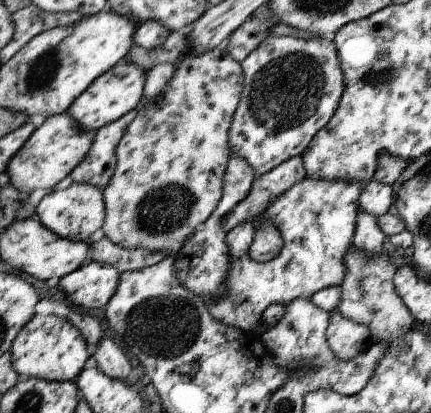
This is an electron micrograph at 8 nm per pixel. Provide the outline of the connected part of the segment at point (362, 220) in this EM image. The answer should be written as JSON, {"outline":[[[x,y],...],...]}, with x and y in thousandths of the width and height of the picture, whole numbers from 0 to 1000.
{"outline":[[[835,508],[826,525],[826,559],[817,574],[819,596],[854,613],[854,620],[889,608],[896,569],[879,550],[877,525]]]}

